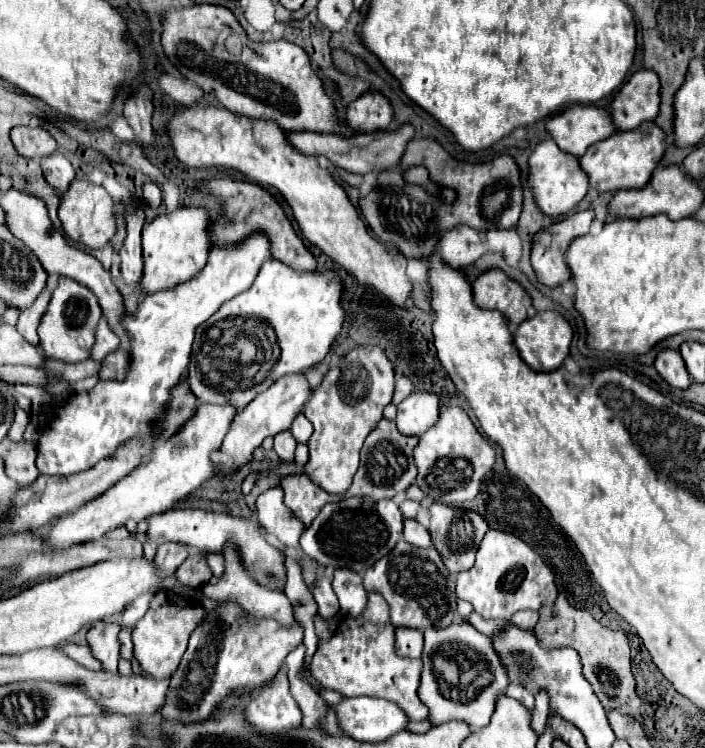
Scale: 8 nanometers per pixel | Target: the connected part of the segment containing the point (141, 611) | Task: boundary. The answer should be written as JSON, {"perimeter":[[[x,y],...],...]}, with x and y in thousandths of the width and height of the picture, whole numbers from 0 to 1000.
{"perimeter":[[[201,794],[193,799],[186,809],[174,817],[174,834],[177,837],[190,837],[209,818],[216,794]]]}

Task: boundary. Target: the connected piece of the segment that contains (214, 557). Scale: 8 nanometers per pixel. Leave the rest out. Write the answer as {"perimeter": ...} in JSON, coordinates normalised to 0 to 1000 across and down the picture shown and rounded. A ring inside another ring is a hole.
{"perimeter":[[[291,738],[291,749],[294,749],[294,754],[296,754],[296,759],[302,762],[302,767],[311,773],[313,767],[316,767],[316,743],[313,741],[308,741],[308,738]]]}

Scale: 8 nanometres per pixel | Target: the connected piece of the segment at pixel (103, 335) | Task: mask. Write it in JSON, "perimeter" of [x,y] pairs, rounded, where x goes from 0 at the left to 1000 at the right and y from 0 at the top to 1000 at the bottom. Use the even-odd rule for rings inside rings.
{"perimeter":[[[146,425],[143,433],[138,436],[138,449],[135,449],[135,463],[132,463],[132,481],[149,481],[152,473],[163,471],[163,465],[169,465],[169,452],[157,444],[157,439],[152,436],[152,428]]]}

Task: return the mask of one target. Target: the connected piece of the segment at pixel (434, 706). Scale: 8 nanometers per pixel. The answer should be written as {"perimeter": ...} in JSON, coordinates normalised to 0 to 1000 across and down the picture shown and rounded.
{"perimeter":[[[648,829],[637,840],[609,842],[603,848],[600,869],[600,901],[594,917],[594,933],[606,941],[614,971],[657,963],[668,976],[679,976],[694,968],[708,928],[722,917],[716,888],[711,885],[699,856],[677,845],[665,832]]]}

